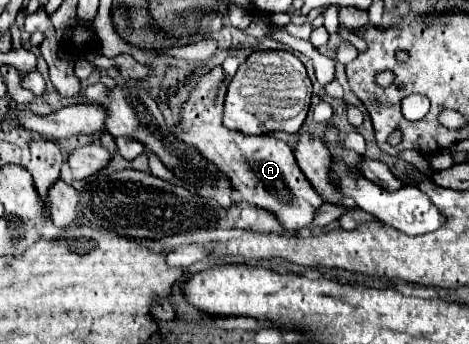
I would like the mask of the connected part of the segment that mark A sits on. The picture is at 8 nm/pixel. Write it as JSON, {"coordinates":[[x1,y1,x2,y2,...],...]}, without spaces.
{"coordinates":[[221,67,209,71,201,83,191,91,189,101,183,105,183,115,177,125,177,137,195,147,205,159,215,163,233,183,239,199,273,213,285,231,301,231,315,219,315,211,323,205,323,199,315,193,303,171,299,169,293,149,273,135,243,135,223,125,223,97]]}

